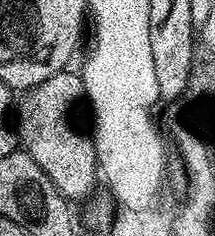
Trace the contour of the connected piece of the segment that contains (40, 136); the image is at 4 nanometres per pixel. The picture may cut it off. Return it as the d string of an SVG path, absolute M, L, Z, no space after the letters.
M71 71L53 74L53 78L45 78L45 82L22 93L23 101L17 104L17 135L22 151L28 152L33 162L49 174L49 182L57 186L60 194L68 201L82 202L96 191L95 179L98 181L101 173L94 139L88 133L86 136L71 117L71 111L84 99L82 75Z

